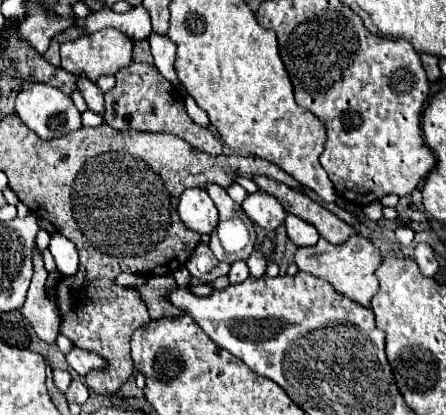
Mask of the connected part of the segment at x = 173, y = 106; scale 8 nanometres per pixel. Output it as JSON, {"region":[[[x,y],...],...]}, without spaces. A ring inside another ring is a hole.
{"region":[[[131,63],[129,67],[123,67],[121,71],[115,73],[117,85],[109,93],[105,93],[105,123],[111,125],[113,129],[119,131],[169,131],[189,145],[193,145],[199,151],[211,153],[211,155],[221,155],[223,153],[223,143],[215,133],[211,133],[205,127],[199,127],[197,123],[191,121],[187,115],[185,103],[183,103],[183,93],[173,87],[169,81],[161,77],[161,73],[147,63]]]}

